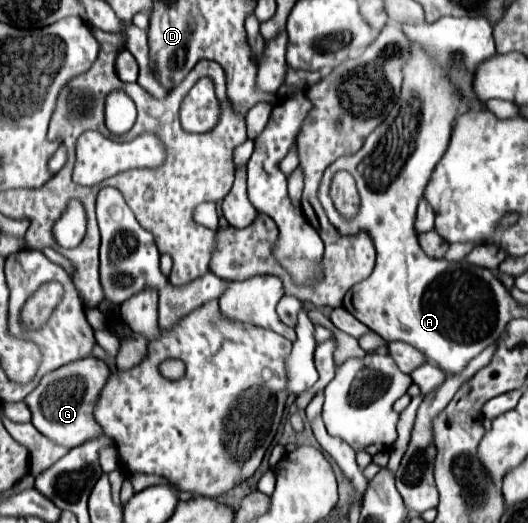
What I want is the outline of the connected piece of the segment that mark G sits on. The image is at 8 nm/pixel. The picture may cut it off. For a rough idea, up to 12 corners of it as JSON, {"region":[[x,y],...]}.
{"region":[[86,357],[24,399],[32,425],[74,449],[102,427],[92,409],[110,375]]}

